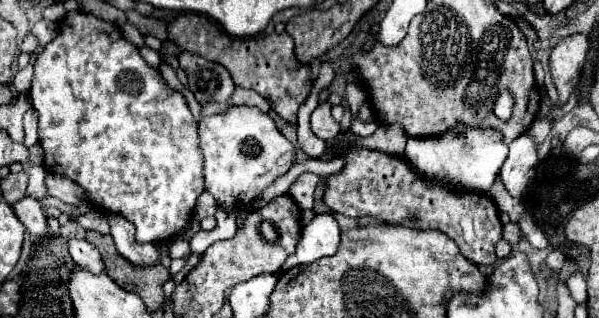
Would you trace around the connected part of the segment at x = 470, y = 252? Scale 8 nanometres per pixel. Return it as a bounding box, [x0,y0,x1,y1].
[324,149,502,265]

